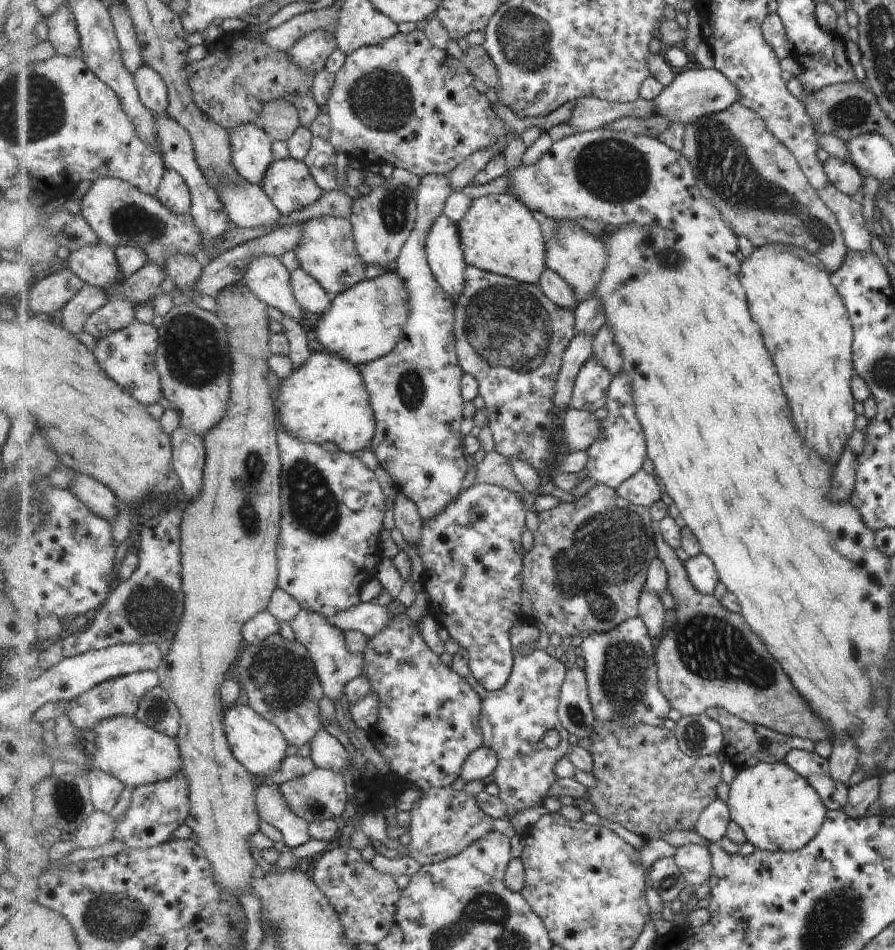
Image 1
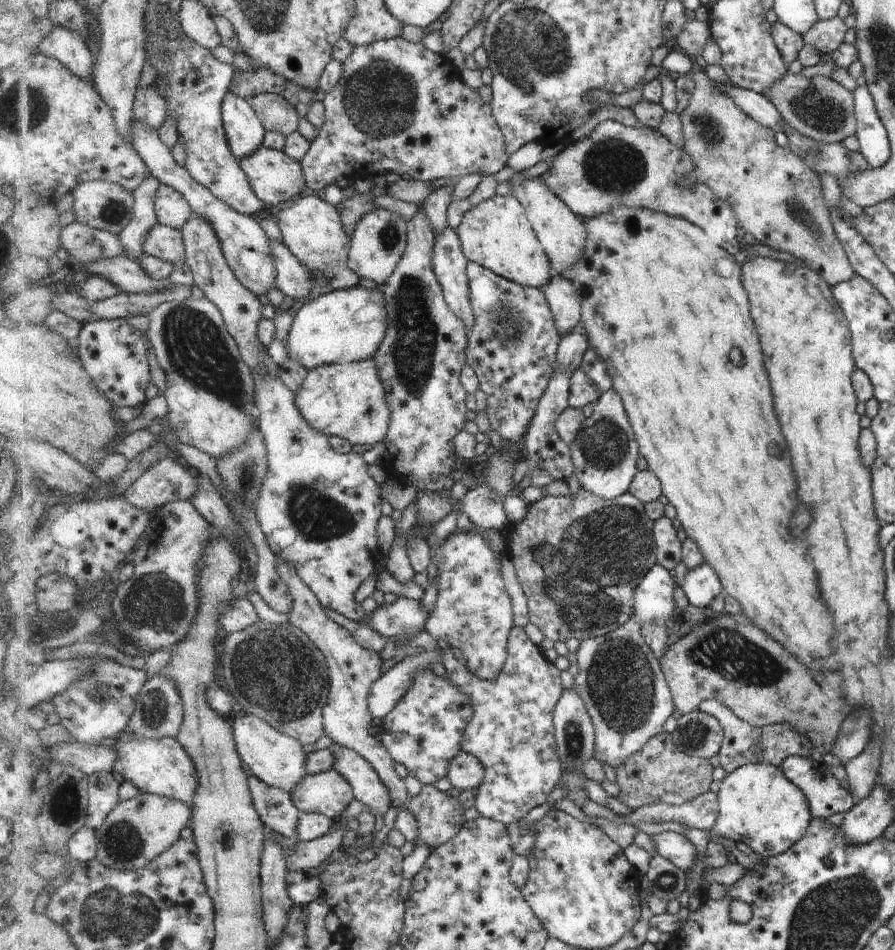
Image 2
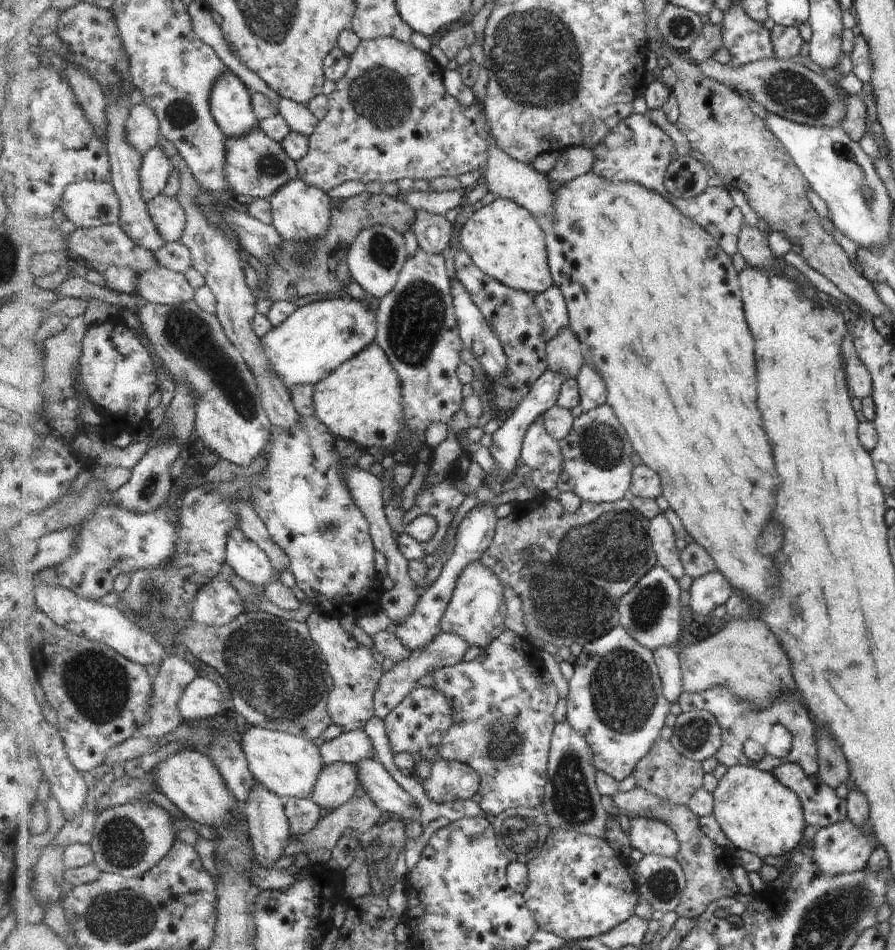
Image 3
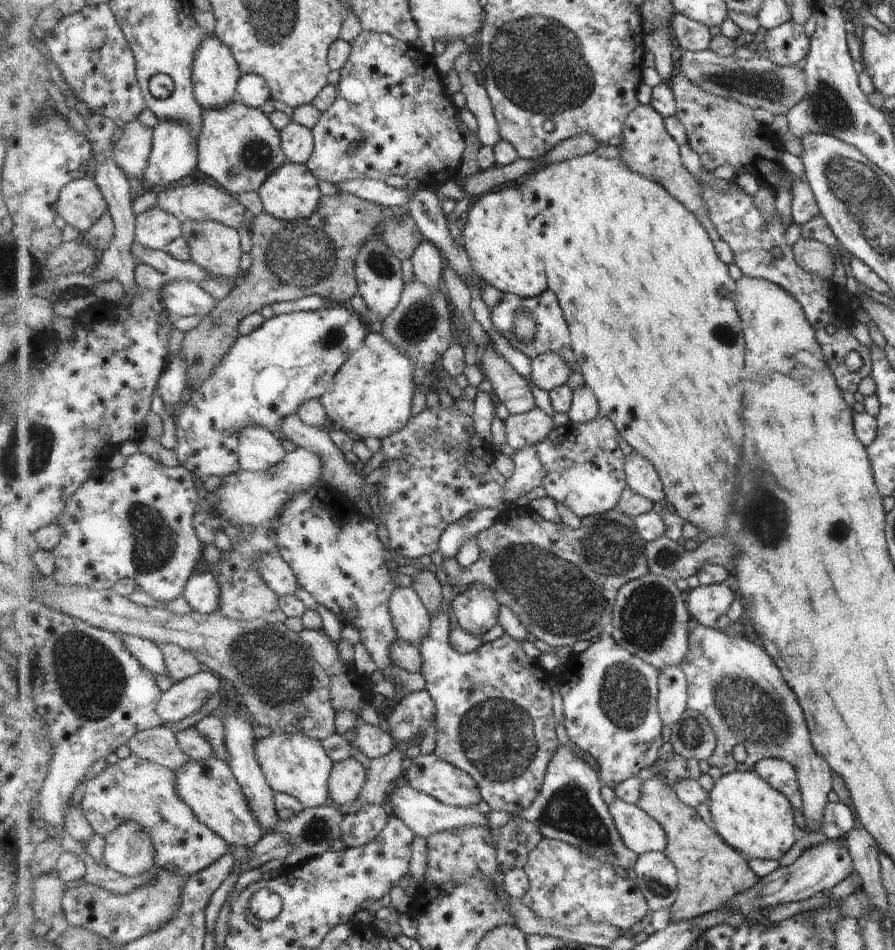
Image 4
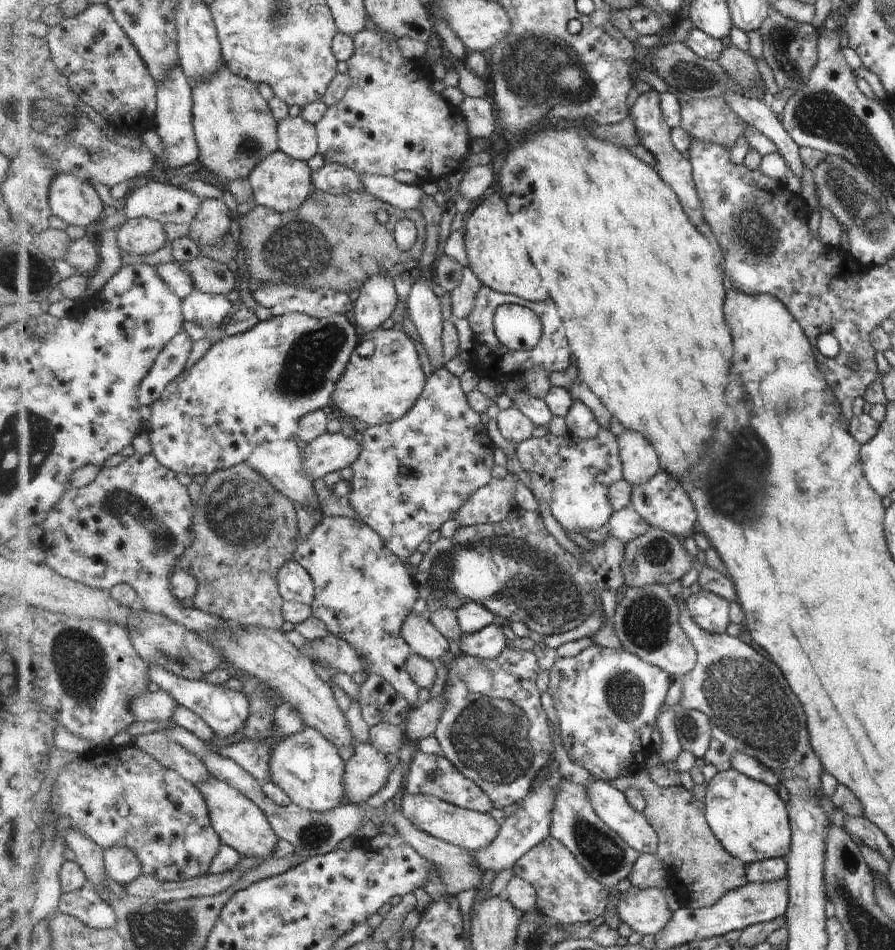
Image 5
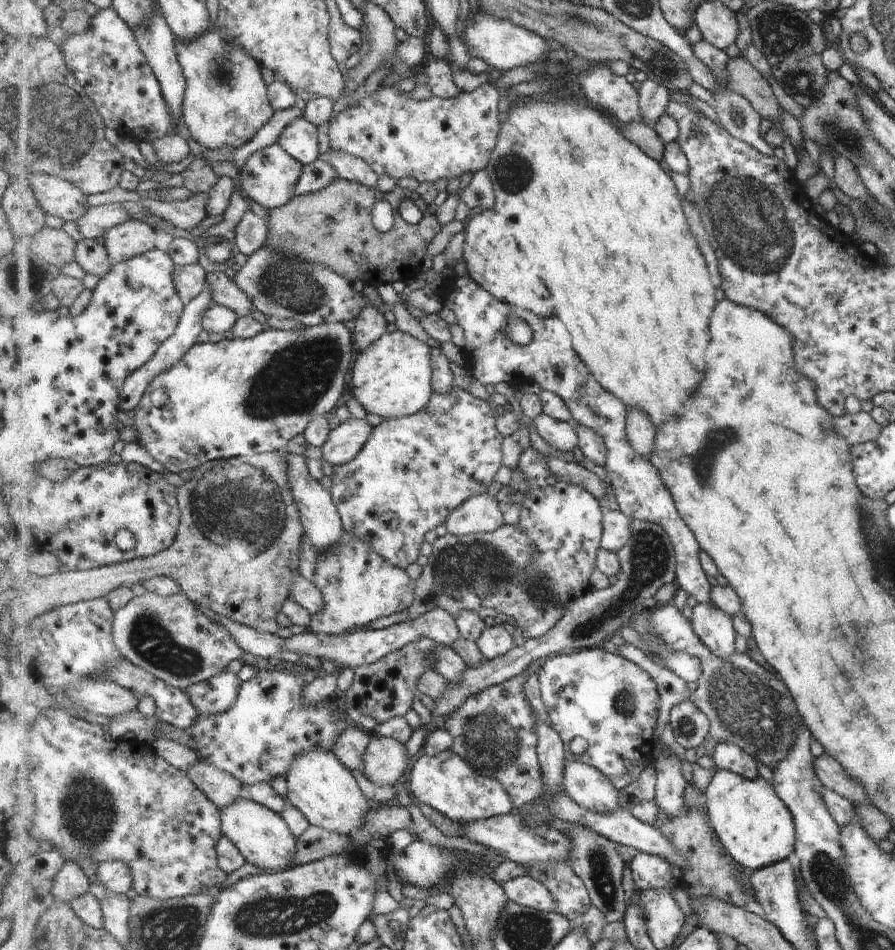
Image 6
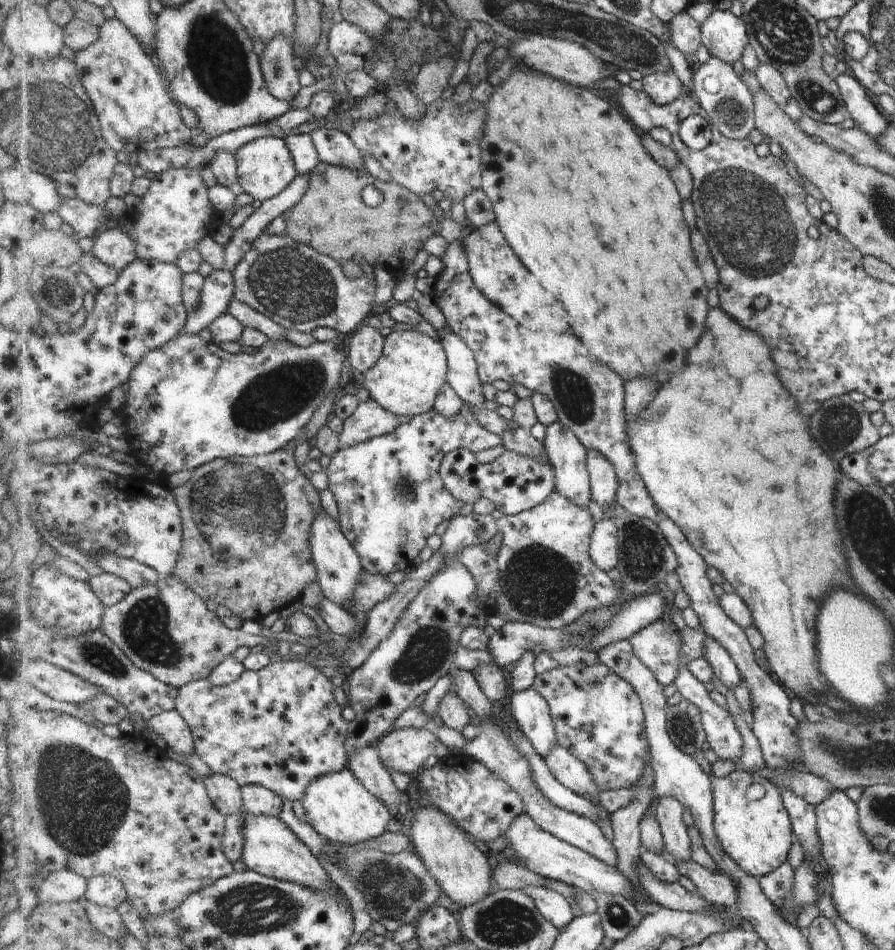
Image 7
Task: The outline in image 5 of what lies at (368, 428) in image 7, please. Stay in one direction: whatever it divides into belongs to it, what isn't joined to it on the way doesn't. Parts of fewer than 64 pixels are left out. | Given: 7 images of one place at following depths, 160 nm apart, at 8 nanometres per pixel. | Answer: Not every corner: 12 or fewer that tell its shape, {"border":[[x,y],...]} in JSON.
{"border":[[325,433],[302,449],[312,480],[352,466],[356,437]]}

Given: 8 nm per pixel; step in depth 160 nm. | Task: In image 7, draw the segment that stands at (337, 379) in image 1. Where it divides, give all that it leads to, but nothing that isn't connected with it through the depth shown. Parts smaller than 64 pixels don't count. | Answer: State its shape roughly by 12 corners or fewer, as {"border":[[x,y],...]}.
{"border":[[396,328],[359,383],[399,416],[436,408],[448,354]]}

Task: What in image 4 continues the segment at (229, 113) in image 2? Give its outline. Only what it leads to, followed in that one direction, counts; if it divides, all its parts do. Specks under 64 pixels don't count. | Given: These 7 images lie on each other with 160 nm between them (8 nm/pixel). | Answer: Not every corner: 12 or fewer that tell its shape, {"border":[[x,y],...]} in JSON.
{"border":[[204,30],[193,72],[204,109],[237,102],[232,50]]}

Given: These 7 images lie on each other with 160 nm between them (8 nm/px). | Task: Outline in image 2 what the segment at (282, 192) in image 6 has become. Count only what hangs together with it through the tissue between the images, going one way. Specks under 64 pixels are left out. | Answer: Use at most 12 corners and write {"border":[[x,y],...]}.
{"border":[[307,191],[279,209],[283,242],[333,291],[356,287],[338,205]]}

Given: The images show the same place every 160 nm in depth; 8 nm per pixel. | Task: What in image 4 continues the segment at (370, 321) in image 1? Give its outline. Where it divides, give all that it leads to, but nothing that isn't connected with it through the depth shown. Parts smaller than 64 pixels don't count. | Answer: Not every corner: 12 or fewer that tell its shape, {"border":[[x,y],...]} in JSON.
{"border":[[350,306],[241,336],[175,416],[202,481],[242,469],[239,434],[319,399],[369,328]]}

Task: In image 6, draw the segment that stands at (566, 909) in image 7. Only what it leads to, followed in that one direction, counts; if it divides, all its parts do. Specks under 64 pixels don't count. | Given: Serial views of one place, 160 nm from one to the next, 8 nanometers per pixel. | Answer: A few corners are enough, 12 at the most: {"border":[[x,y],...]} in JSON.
{"border":[[529,875],[501,885],[508,900],[554,912],[546,886]]}

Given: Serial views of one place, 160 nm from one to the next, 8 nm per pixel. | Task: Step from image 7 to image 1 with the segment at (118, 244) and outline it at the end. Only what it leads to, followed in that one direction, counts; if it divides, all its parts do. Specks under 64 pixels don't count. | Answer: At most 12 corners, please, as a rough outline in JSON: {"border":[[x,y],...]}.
{"border":[[167,169],[157,200],[171,212],[192,212],[192,193],[179,172]]}

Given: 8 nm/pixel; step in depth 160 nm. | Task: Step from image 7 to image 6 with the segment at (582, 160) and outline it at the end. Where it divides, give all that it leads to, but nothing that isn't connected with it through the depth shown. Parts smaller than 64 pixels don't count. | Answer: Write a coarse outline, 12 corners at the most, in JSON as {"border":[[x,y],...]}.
{"border":[[582,99],[486,171],[593,376],[657,429],[716,284],[673,178]]}

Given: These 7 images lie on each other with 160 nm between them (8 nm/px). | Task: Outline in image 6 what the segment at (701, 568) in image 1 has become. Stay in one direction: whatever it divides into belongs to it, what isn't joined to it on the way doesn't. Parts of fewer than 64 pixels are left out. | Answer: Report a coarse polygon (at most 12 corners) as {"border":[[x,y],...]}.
{"border":[[715,603],[693,607],[697,636],[717,655],[733,656],[734,618]]}

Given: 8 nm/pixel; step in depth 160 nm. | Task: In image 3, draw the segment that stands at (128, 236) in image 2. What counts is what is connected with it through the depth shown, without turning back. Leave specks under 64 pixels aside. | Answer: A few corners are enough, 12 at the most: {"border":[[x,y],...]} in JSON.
{"border":[[159,146],[144,154],[147,204],[167,188],[173,164]]}

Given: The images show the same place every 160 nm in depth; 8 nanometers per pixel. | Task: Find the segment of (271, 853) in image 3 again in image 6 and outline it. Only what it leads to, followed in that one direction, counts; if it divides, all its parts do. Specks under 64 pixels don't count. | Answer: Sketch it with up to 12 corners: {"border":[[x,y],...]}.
{"border":[[223,672],[184,691],[201,715],[234,707],[241,685]]}

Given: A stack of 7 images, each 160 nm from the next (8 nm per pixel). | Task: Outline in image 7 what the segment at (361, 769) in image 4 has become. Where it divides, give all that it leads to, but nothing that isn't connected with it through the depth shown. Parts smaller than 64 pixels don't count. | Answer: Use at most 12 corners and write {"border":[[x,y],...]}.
{"border":[[429,727],[394,729],[375,747],[391,772],[419,774],[452,754]]}

